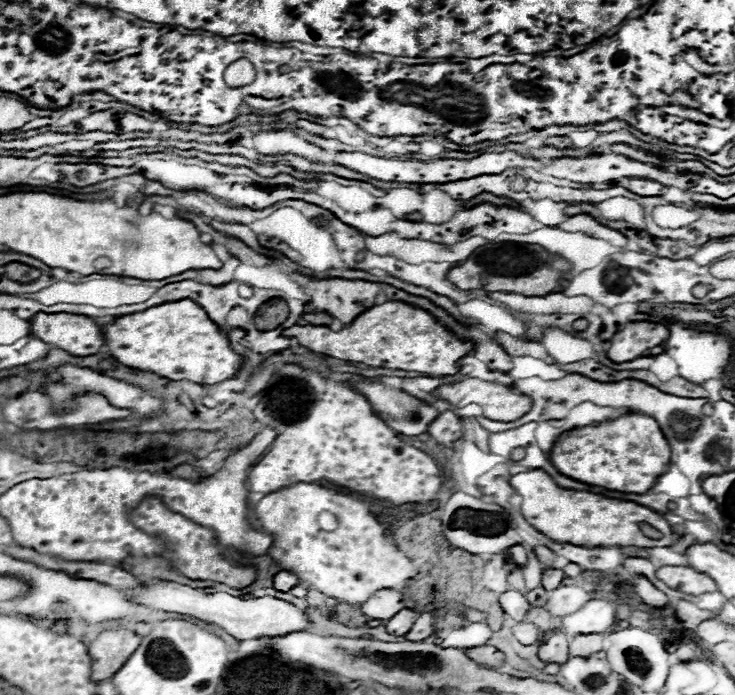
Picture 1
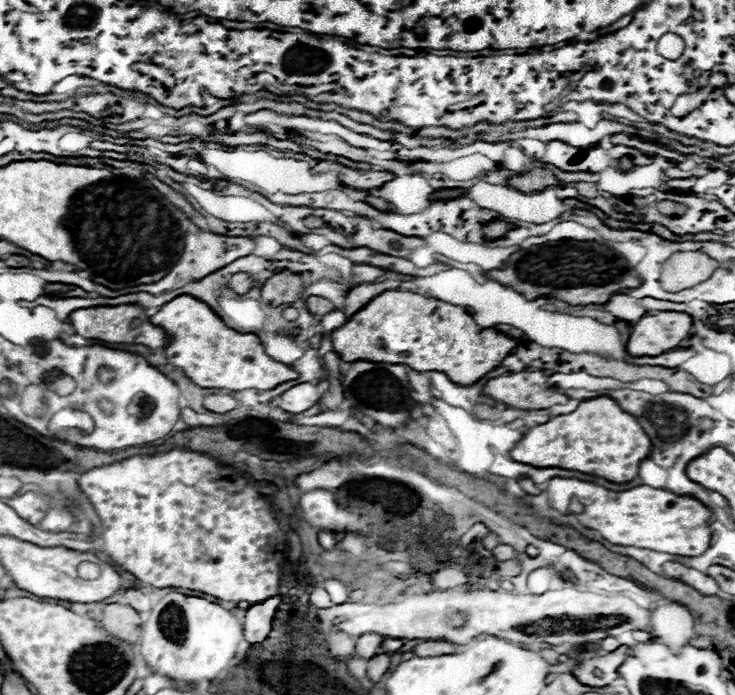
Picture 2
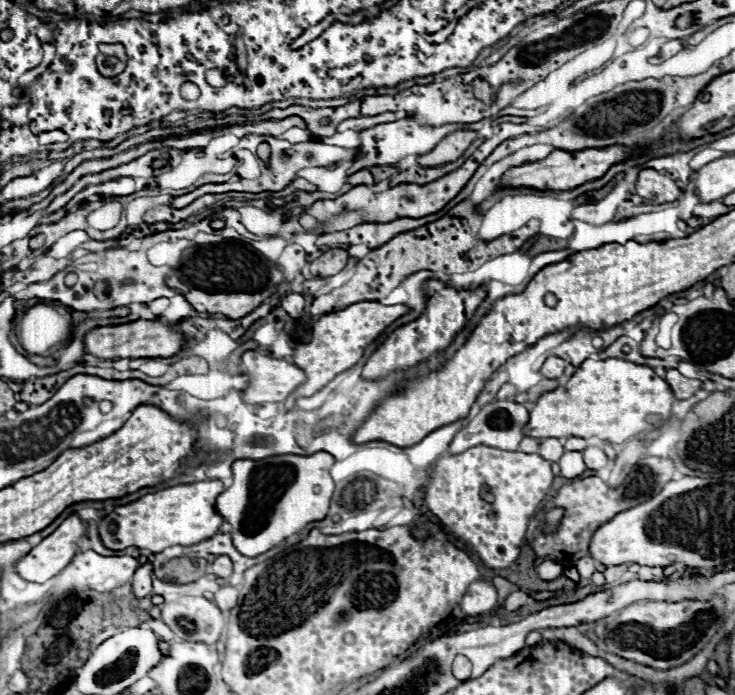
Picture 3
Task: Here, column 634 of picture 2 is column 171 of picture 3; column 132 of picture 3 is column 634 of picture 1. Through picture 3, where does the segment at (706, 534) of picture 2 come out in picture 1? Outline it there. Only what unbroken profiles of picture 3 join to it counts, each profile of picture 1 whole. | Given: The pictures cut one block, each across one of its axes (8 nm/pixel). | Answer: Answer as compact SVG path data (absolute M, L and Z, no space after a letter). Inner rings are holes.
M530 470L510 478L512 488L522 496L522 516L538 532L556 542L570 542L576 546L638 546L660 548L674 542L672 526L662 514L628 500L606 498L594 492L578 492L560 488L544 470Z

